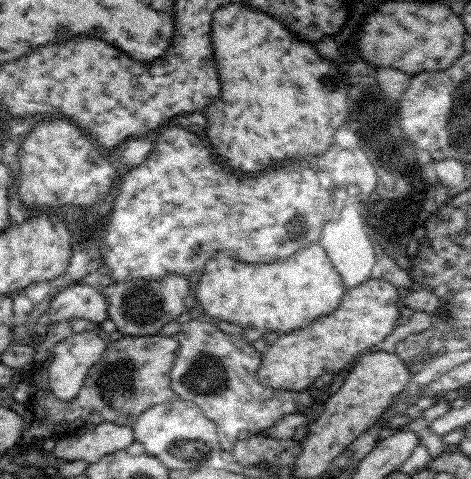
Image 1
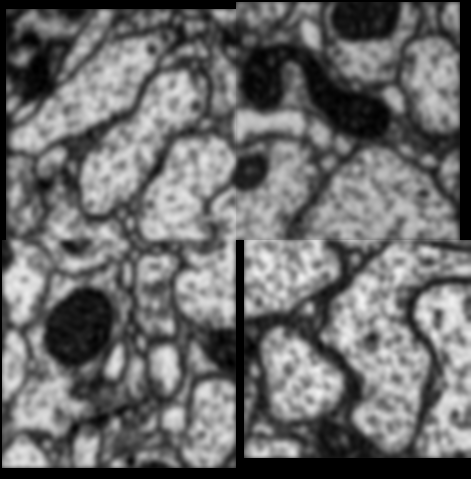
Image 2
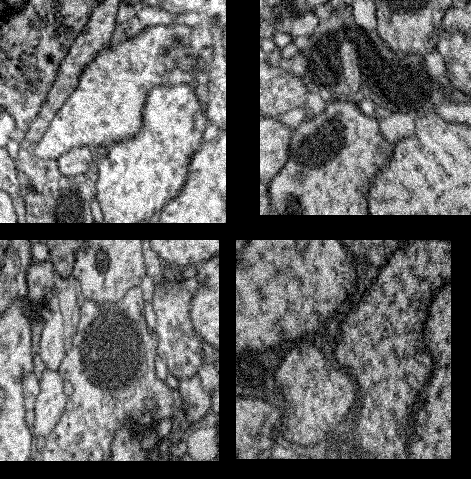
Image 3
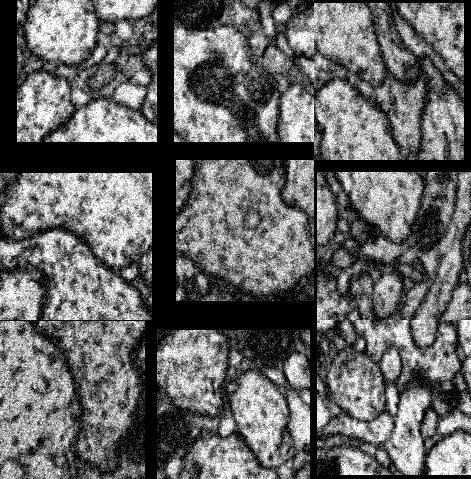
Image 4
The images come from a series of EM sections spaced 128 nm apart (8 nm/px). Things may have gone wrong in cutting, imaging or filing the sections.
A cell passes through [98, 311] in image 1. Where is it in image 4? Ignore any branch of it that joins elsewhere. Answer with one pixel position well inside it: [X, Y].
[297, 368]

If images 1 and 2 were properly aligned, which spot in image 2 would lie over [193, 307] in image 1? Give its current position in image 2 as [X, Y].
[146, 243]

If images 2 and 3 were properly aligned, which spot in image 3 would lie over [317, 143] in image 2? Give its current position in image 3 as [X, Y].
[374, 120]

